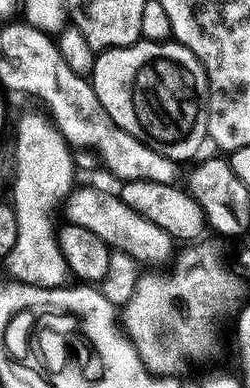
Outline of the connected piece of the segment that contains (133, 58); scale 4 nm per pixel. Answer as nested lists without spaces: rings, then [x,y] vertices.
[[[136,41],[134,45],[118,49],[102,49],[94,56],[91,84],[103,111],[127,135],[146,145],[151,151],[178,163],[192,162],[198,156],[201,144],[209,136],[209,80],[204,67],[185,45],[176,41]]]

